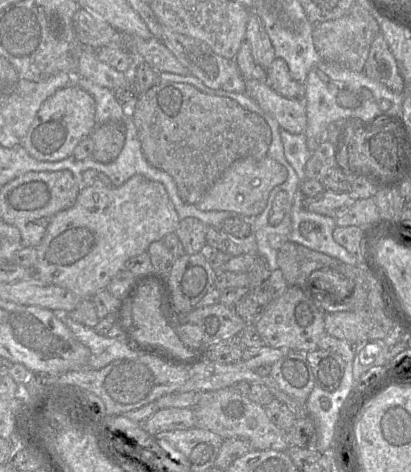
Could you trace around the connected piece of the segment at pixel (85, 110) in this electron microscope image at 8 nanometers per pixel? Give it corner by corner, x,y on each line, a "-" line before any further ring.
67,86
57,90
43,102
21,145
39,161
56,162
72,157
81,140
90,137
96,127
95,101
85,90

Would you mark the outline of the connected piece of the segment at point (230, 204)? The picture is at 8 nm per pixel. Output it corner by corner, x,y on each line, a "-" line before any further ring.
243,158
233,162
218,180
203,194
195,206
201,211
227,211
256,217
266,207
271,190
287,178
286,169
274,159

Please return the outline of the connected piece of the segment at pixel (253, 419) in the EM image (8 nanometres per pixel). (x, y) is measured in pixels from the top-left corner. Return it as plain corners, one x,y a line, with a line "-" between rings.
232,387
216,391
190,391
162,396
156,400
158,409
192,408
195,427
209,430
226,439
246,439
254,450
287,450
287,433
277,427
266,414
265,408
247,396
240,395

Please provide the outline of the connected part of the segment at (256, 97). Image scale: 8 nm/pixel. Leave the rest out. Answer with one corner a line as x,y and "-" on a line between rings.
245,80
244,93
276,120
280,128
292,134
304,133
307,117
302,99
283,97
267,82
257,80

